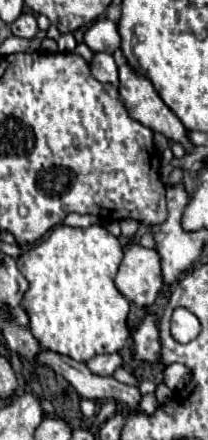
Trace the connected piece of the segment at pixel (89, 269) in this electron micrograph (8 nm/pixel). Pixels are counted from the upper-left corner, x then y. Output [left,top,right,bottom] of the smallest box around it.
[17,225,129,361]

